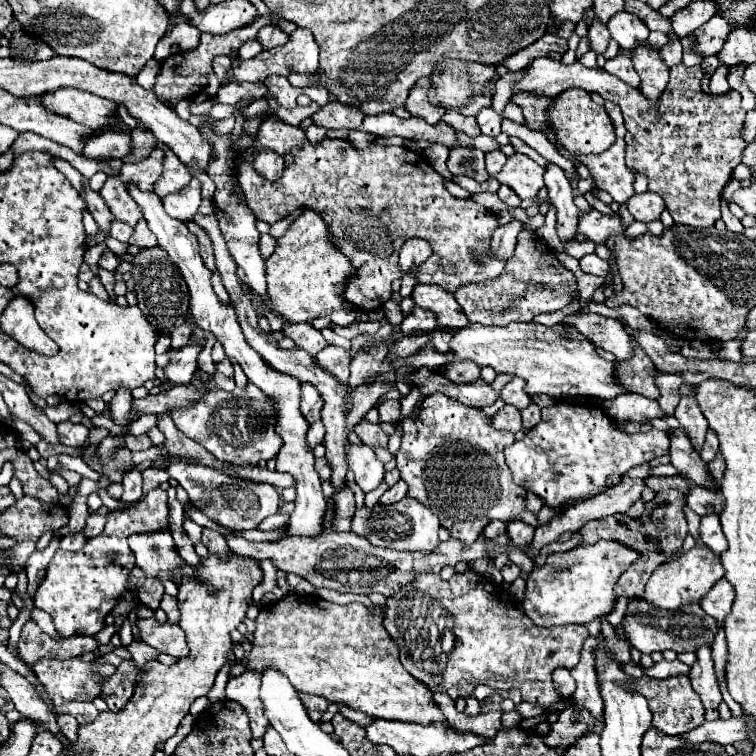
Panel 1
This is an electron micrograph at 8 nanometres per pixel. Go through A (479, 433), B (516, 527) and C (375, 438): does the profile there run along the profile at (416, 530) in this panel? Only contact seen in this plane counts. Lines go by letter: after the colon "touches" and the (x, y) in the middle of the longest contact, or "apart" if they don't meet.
A: touches (426, 507)
B: apart
C: apart

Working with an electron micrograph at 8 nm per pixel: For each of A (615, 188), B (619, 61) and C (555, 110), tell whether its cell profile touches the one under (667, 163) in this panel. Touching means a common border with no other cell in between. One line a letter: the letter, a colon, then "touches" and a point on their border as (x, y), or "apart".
A: touches (624, 157)
B: touches (620, 78)
C: touches (572, 88)

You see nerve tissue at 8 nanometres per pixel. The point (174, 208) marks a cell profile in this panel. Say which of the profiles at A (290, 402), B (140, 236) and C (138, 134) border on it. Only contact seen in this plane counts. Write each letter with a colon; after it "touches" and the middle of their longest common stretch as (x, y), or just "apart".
A: touches (169, 213)
B: apart
C: apart

